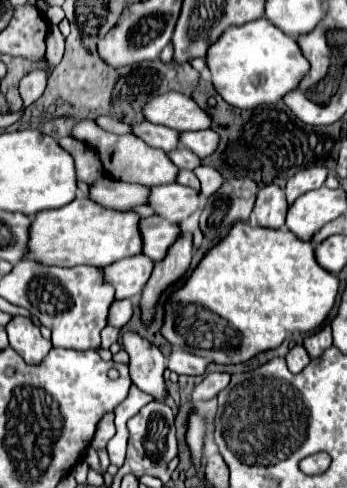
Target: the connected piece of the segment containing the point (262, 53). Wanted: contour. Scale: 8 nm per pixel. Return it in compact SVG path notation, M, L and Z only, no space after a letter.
M266 18L228 28L228 32L208 50L206 62L220 96L240 110L282 102L288 92L300 86L310 70L296 38L284 34Z

